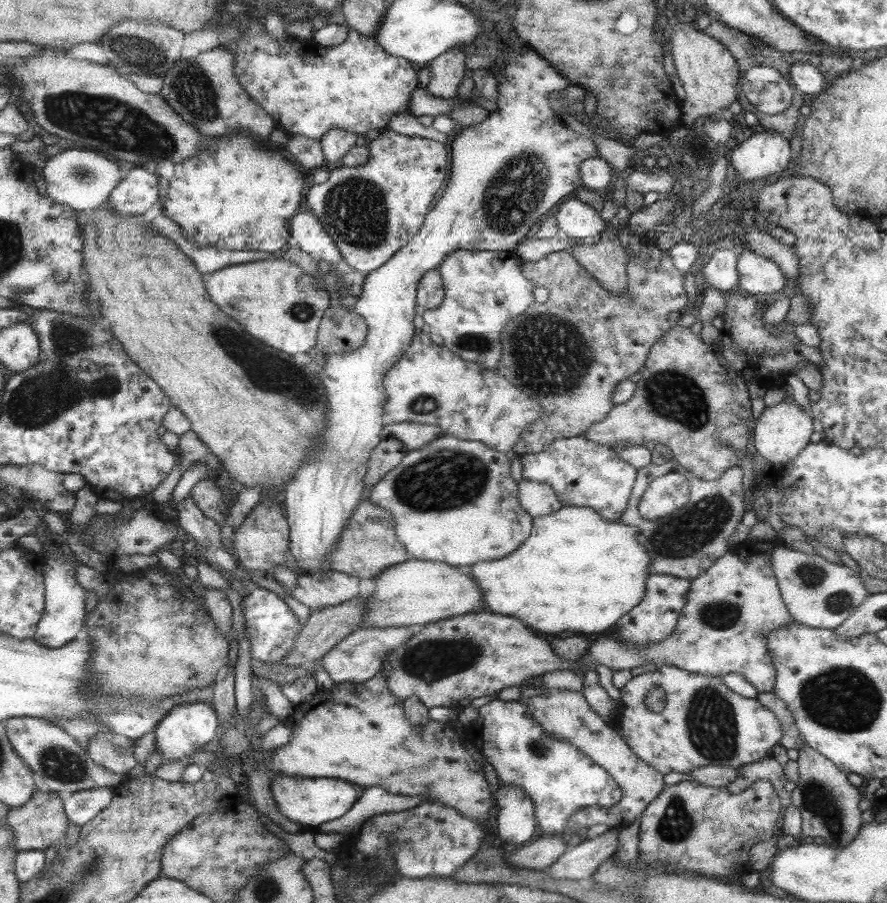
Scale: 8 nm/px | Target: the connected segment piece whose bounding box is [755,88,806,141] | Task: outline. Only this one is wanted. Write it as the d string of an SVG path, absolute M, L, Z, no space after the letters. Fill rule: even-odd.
M794 88L794 100L788 110L776 115L768 115L758 111L755 115L758 122L764 128L764 132L776 132L782 135L786 140L793 137L795 124L798 122L801 114L800 107L806 104L805 94Z

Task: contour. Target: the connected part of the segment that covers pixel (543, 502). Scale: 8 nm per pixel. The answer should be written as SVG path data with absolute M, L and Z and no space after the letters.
M524 478L520 481L520 502L533 517L554 513L565 506L552 486Z

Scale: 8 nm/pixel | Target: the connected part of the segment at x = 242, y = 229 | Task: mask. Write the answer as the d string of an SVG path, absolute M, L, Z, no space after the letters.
M225 133L209 138L210 150L175 165L163 214L178 223L192 242L218 250L276 252L290 238L290 220L300 208L304 180L298 162L284 160L282 149L268 152L252 136Z

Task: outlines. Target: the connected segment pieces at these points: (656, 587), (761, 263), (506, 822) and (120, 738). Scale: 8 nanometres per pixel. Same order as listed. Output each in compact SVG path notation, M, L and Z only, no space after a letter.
M650 574L646 577L646 594L642 597L641 605L618 620L618 625L614 626L616 636L622 642L626 642L630 648L642 648L652 642L664 640L676 628L678 618L687 604L686 600L691 588L692 581L689 579L674 575Z
M744 250L737 260L738 275L738 288L742 292L753 295L756 298L766 300L768 302L775 301L779 297L784 286L786 286L786 276L782 272L782 269L771 260L764 258L763 256L757 255L752 251Z
M501 784L494 796L498 807L498 834L511 846L525 846L536 832L534 802L518 786Z
M102 732L92 738L89 752L92 758L106 766L108 770L116 774L126 774L132 772L135 766L134 758L135 741L128 736L114 732Z

